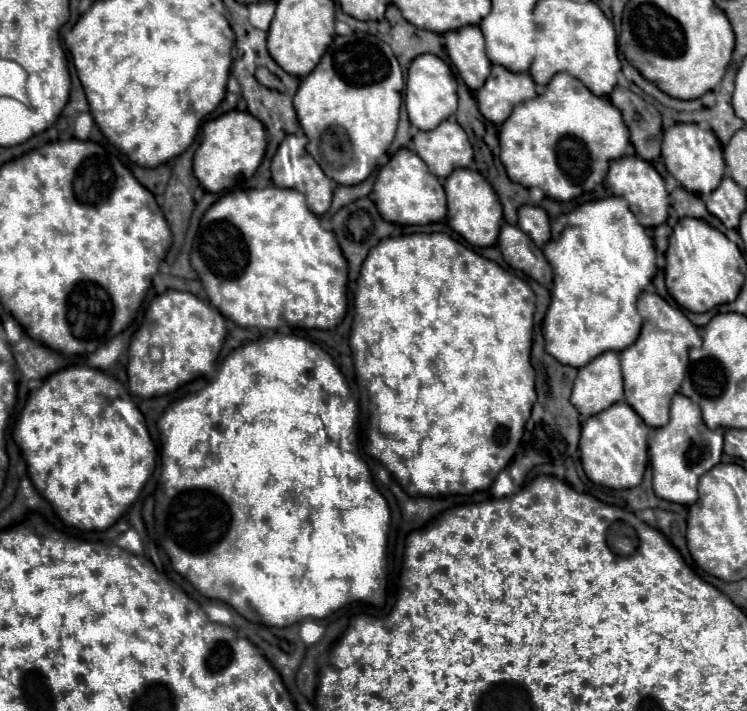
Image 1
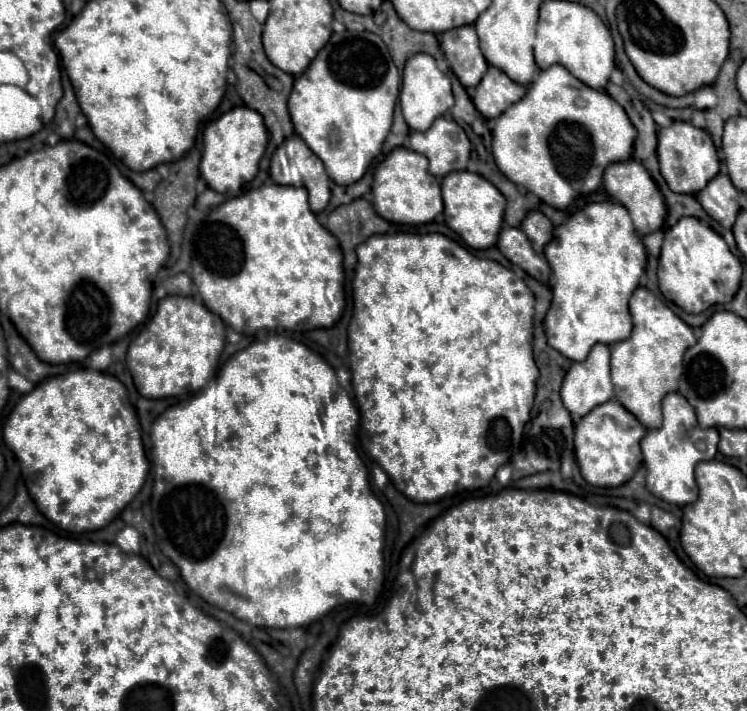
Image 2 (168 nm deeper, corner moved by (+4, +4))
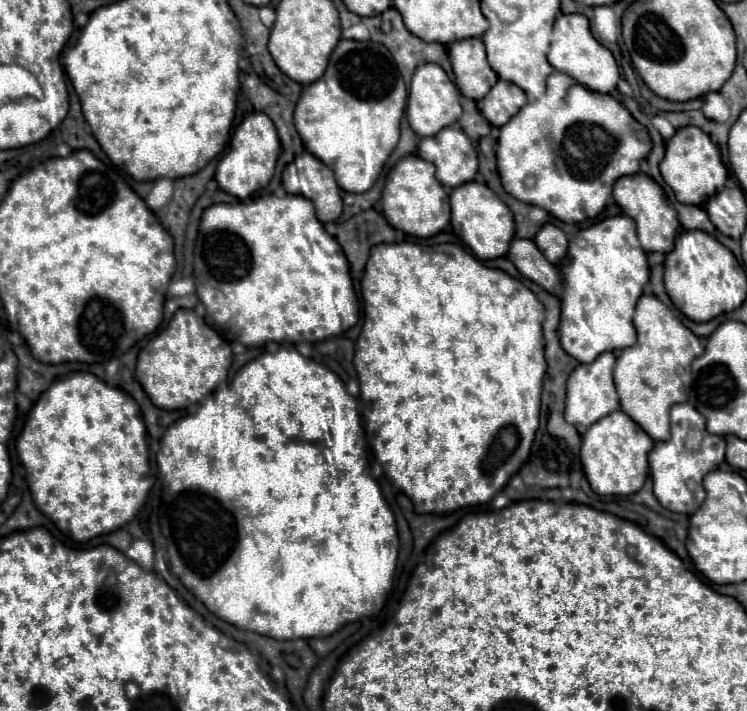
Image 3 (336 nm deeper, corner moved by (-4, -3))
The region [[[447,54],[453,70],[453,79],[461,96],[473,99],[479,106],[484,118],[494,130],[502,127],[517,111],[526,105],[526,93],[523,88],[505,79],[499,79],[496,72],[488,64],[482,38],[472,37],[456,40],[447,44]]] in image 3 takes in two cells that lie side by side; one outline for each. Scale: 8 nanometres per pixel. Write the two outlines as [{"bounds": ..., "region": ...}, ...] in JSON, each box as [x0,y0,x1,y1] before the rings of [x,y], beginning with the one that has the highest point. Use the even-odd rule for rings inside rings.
[{"bounds":[447,37,498,102],"region":[[[472,37],[449,43],[447,54],[455,86],[461,96],[478,102],[497,83],[498,75],[488,64],[482,38]]]},{"bounds":[476,79,526,130],"region":[[[499,79],[491,91],[476,102],[494,130],[502,127],[517,111],[526,105],[526,93],[523,88],[505,79]]]}]

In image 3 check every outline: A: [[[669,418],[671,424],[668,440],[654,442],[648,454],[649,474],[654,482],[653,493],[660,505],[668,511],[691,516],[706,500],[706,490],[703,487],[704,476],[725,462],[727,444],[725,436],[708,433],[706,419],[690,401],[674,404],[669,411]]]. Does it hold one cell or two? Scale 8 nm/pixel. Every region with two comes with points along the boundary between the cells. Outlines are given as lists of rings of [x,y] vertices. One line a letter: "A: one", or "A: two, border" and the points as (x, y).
A: one

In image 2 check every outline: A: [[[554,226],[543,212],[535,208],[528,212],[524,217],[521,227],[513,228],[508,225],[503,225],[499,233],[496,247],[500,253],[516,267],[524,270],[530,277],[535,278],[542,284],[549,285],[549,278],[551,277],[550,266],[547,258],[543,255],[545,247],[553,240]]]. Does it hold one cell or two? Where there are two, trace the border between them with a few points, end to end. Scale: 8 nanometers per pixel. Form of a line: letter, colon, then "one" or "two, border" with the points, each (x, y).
A: two, border (521, 227), (520, 229), (530, 241), (534, 250), (542, 255)

